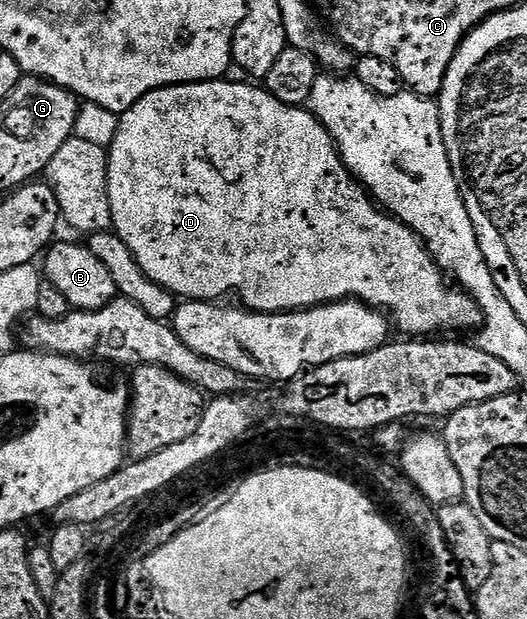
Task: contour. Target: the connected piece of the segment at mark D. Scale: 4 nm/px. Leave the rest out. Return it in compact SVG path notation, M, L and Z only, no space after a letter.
M229 78L220 80L202 80L199 84L173 84L169 88L157 88L153 92L148 92L143 98L139 98L139 102L135 102L135 106L131 106L125 112L120 113L118 129L115 133L116 143L108 147L109 154L109 196L111 212L113 214L112 231L117 233L117 237L131 250L131 254L137 260L137 264L145 271L147 275L153 279L159 286L163 286L168 292L173 293L174 297L184 298L185 300L208 300L210 302L220 301L225 298L228 292L237 291L241 295L240 303L244 307L255 312L295 312L302 308L313 308L316 304L332 304L335 300L347 300L356 298L362 300L364 304L372 304L378 310L384 310L391 314L392 323L401 332L406 332L404 335L409 338L429 338L434 334L453 334L456 328L473 328L476 329L482 323L483 317L481 308L475 301L470 298L469 293L462 290L460 287L452 286L448 288L447 277L433 261L433 255L427 251L425 244L419 237L411 231L400 220L396 220L394 216L382 210L375 203L372 195L366 192L364 187L349 173L345 163L341 160L341 154L337 150L337 145L334 144L331 134L319 121L315 119L313 113L301 106L284 104L279 102L269 92L265 91L264 87L257 86L252 88L249 84L232 84Z

